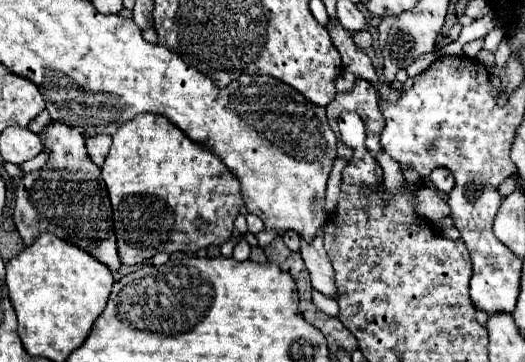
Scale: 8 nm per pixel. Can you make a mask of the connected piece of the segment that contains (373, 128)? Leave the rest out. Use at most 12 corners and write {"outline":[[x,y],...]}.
{"outline":[[356,79],[350,91],[326,105],[328,123],[338,135],[338,113],[362,115],[372,155],[382,153],[384,115],[368,81]]}

